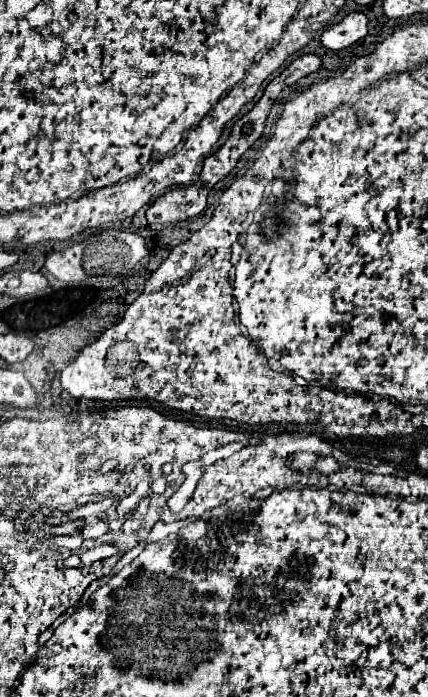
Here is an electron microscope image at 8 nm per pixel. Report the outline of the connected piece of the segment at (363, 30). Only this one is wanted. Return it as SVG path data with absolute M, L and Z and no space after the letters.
M350 13L342 21L330 25L322 33L320 43L322 43L322 47L326 47L330 51L342 51L342 49L350 47L352 43L360 41L362 37L366 37L366 33L368 33L366 15L364 13Z

